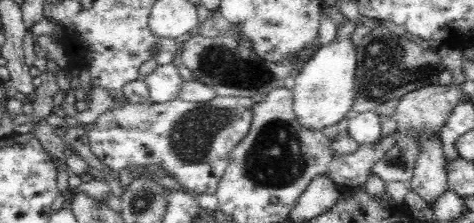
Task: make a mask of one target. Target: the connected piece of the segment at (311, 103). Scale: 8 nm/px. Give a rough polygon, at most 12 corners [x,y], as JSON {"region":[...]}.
{"region":[[357,39],[320,47],[294,75],[309,130],[339,124],[356,93]]}

